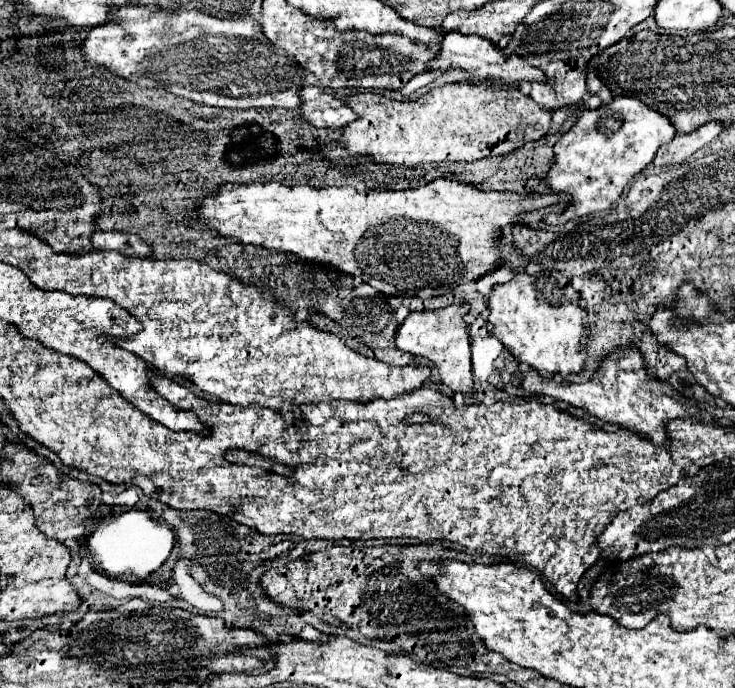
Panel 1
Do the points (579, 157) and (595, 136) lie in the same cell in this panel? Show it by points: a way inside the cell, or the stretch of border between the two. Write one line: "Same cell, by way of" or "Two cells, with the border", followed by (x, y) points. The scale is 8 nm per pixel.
Same cell, by way of (571, 152)

